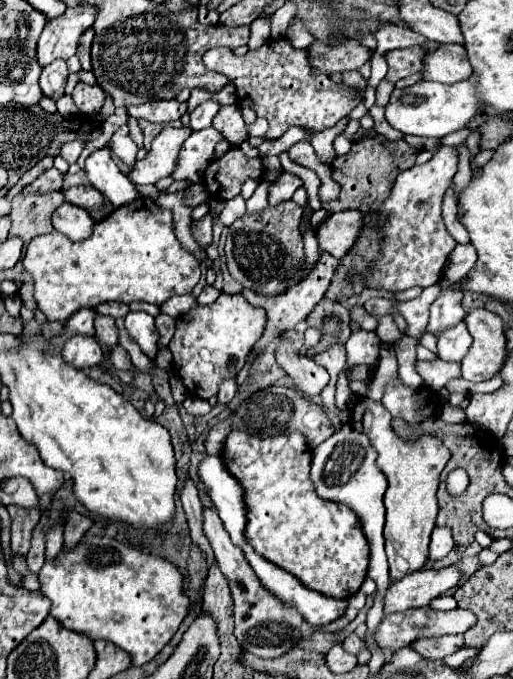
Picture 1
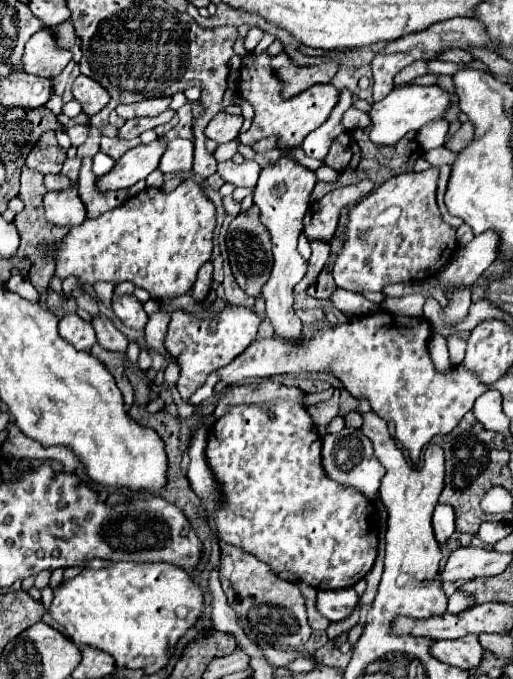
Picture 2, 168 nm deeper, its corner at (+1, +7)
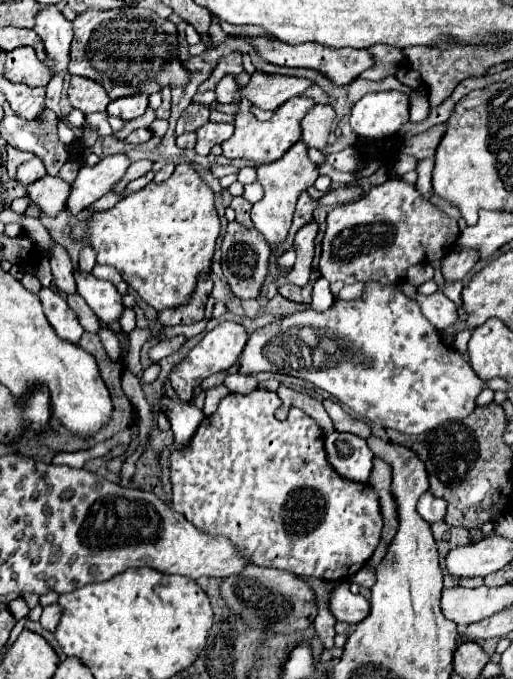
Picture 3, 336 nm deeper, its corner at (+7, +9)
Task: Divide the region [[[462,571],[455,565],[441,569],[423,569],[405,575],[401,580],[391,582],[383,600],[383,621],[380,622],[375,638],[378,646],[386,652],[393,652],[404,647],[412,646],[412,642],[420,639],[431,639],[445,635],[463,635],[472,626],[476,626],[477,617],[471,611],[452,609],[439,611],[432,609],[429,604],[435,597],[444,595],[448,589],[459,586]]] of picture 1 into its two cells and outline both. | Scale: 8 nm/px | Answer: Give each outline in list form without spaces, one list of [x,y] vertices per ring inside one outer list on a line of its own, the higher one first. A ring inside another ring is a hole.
[[[454,564],[441,569],[423,569],[407,574],[388,586],[383,600],[383,612],[391,614],[429,606],[435,597],[459,586],[462,574]]]
[[[430,606],[408,609],[391,614],[385,614],[380,622],[375,638],[378,646],[386,652],[393,652],[404,647],[412,646],[412,642],[420,639],[431,639],[445,635],[463,635],[472,626],[476,626],[477,617],[471,611],[464,609],[452,609],[450,611],[439,611]]]

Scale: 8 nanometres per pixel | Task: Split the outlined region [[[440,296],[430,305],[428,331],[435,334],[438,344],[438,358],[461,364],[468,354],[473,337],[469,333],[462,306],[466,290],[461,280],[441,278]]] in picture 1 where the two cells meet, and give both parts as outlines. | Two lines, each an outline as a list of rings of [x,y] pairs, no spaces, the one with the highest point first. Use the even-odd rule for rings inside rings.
[[[441,278],[440,296],[430,305],[430,317],[428,331],[432,334],[452,328],[465,320],[467,311],[462,306],[462,300],[466,290],[463,289],[461,280],[449,280]]]
[[[466,320],[460,321],[460,324],[454,325],[452,328],[435,333],[435,335],[438,341],[438,358],[461,364],[473,342]]]

